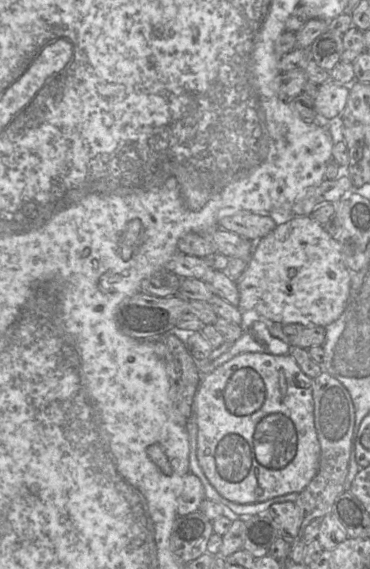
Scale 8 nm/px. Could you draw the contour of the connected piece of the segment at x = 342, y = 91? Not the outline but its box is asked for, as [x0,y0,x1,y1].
[314,80,349,121]

